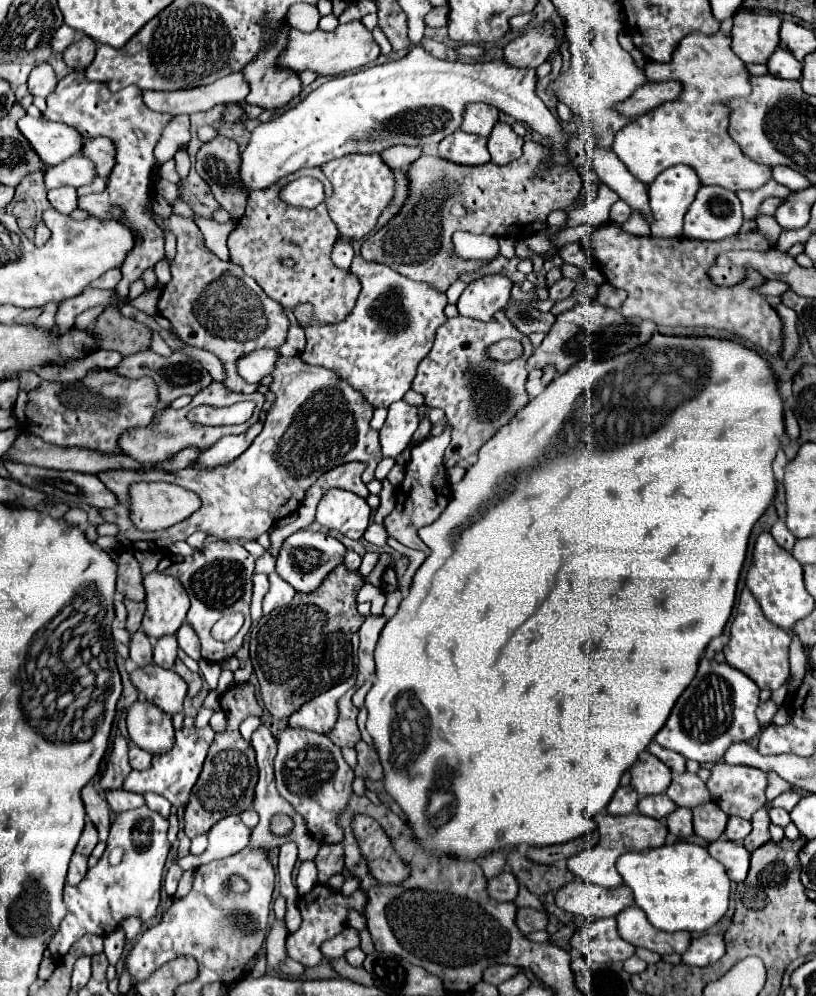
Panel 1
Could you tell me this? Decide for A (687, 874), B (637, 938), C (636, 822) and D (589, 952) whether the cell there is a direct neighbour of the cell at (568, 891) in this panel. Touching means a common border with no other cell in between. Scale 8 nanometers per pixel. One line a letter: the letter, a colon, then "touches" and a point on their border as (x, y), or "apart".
A: touches (631, 892)
B: touches (625, 909)
C: touches (598, 884)
D: touches (603, 917)

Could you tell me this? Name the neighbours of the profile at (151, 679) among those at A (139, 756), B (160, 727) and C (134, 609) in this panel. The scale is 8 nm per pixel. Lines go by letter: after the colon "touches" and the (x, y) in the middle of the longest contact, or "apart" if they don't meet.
A: apart
B: touches (157, 706)
C: apart

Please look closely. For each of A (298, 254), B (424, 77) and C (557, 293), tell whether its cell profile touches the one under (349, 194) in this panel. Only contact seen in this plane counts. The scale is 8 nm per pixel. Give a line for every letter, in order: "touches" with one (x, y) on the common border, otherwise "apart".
A: touches (332, 220)
B: touches (349, 153)
C: apart

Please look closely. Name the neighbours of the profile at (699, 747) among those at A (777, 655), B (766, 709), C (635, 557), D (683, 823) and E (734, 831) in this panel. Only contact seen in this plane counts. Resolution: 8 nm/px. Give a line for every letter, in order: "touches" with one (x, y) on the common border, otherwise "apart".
A: touches (744, 673)
B: touches (757, 717)
C: touches (678, 697)
D: apart
E: apart

